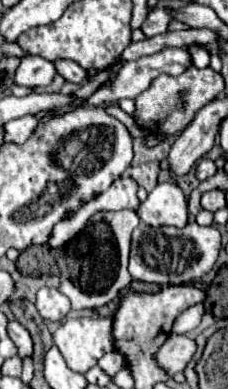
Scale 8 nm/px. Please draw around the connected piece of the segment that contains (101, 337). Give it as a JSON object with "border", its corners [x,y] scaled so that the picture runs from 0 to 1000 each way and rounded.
{"border":[[[338,815],[276,825],[250,851],[232,856],[232,882],[268,902],[276,923],[320,954],[382,959],[425,928],[469,907],[496,902],[487,892],[487,820],[469,815]]]}

